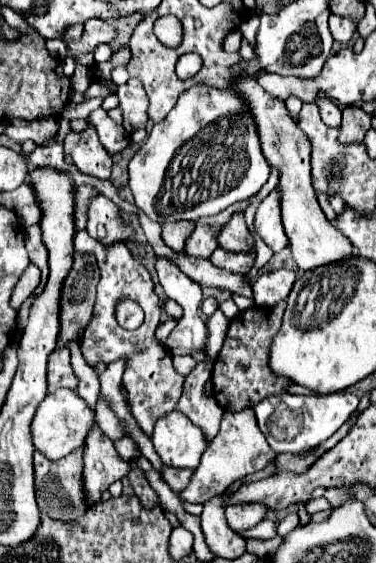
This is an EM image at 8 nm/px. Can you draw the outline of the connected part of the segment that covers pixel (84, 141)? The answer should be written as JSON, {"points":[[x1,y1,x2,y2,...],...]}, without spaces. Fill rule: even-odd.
{"points":[[87,123,83,131,71,131,63,139,63,149,73,157,75,165,89,175,99,179,109,179,111,175,111,155,103,149,99,135,93,125]]}

